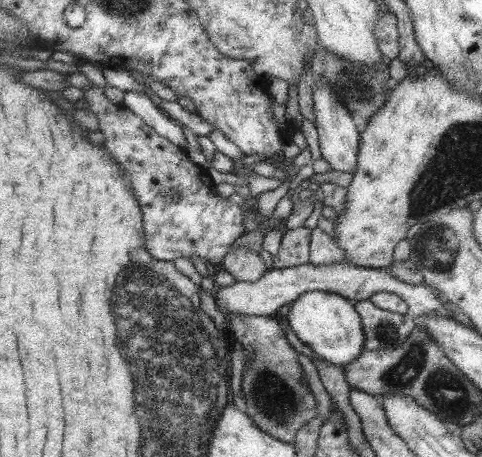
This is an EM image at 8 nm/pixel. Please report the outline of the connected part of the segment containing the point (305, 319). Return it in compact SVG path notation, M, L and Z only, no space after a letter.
M321 290L303 292L291 302L286 316L293 334L324 362L343 367L357 359L364 347L365 333L362 331L358 312L353 310L345 297L335 296L335 293L325 294Z

